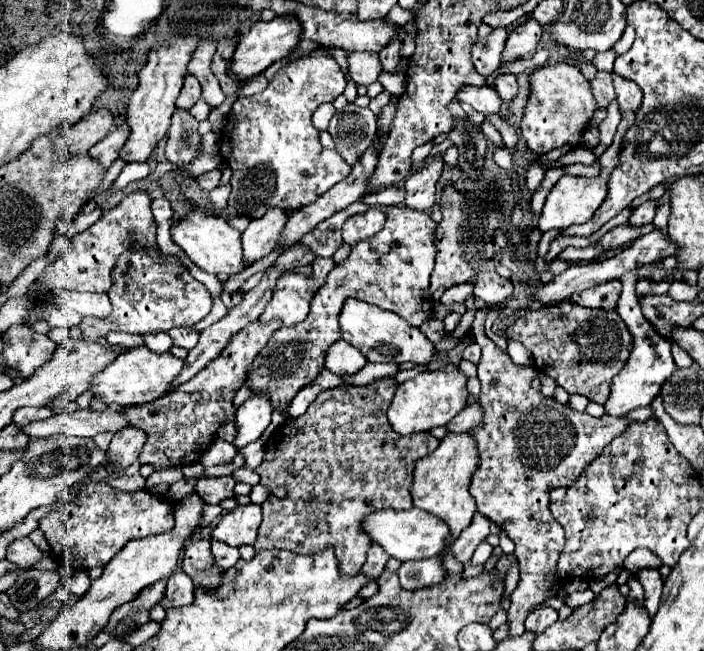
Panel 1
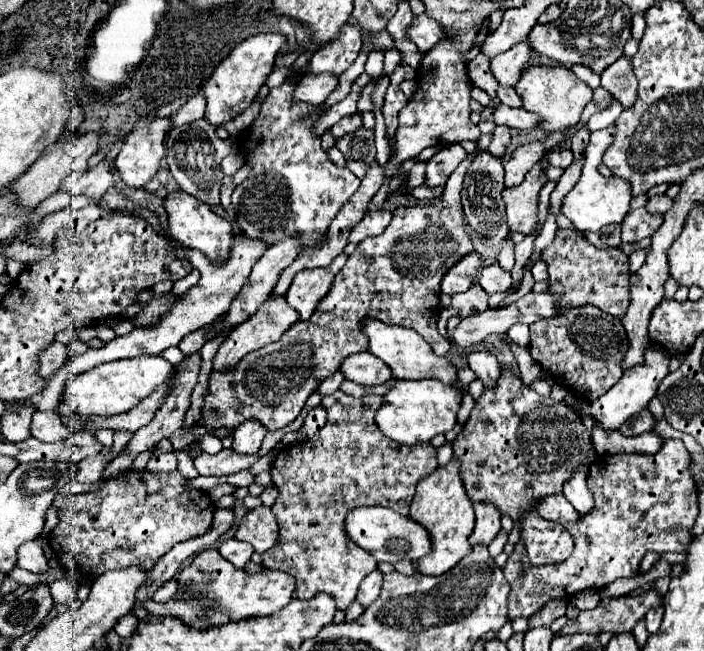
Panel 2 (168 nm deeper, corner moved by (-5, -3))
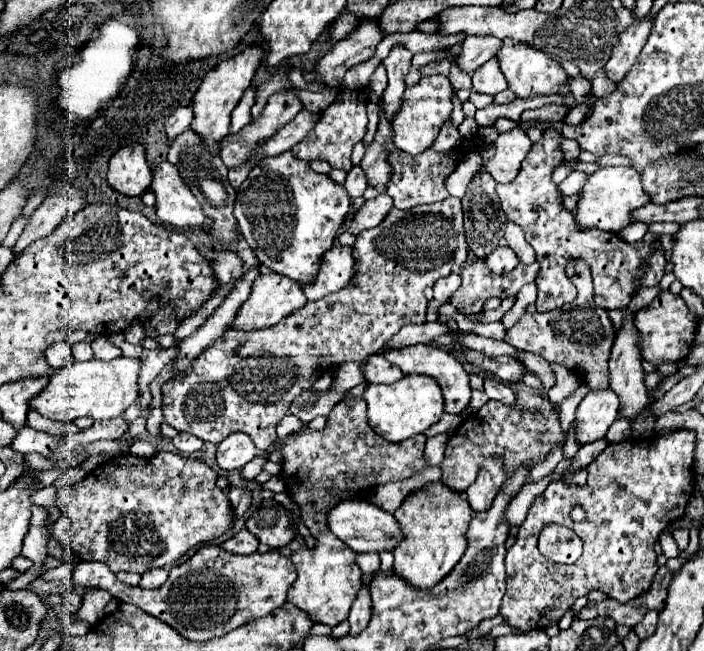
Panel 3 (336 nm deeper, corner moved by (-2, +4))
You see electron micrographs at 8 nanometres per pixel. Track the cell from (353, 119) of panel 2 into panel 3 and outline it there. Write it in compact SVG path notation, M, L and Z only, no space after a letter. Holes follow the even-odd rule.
M358 90L358 92L340 92L336 96L336 100L320 114L318 124L314 126L314 130L310 132L310 136L306 136L306 140L302 140L300 144L296 144L292 150L296 152L296 156L300 156L302 160L314 160L314 158L322 158L326 162L332 164L332 168L342 168L342 170L350 170L352 162L350 162L350 154L352 148L358 140L364 138L366 134L366 92Z

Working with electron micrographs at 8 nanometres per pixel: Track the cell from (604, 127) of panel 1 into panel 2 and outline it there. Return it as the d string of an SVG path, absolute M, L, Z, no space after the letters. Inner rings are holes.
M607 127L601 131L593 131L589 145L585 147L585 167L581 173L579 183L567 193L567 197L563 199L563 213L573 221L573 227L587 233L587 231L599 231L605 225L619 225L623 223L625 215L629 213L629 203L631 203L631 191L629 191L629 181L621 179L621 177L603 177L597 171L597 165L603 159L603 153L607 151L607 147L613 141L613 133L615 127Z

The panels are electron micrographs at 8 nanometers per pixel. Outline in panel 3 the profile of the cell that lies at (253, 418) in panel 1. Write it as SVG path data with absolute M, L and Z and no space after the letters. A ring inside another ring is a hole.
M234 432L218 444L216 462L224 470L234 470L234 468L240 470L254 456L258 456L258 450L250 440L250 436L246 436L244 432Z

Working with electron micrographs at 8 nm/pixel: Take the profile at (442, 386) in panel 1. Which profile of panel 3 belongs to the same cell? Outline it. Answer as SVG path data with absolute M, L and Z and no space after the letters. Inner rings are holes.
M406 374L394 384L368 384L364 390L368 404L368 422L376 434L390 442L402 442L428 430L444 414L444 396L436 380L426 374Z

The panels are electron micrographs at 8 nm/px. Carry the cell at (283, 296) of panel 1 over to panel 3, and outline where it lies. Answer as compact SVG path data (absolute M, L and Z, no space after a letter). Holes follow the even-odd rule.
M334 244L326 256L322 256L322 264L318 270L318 276L312 284L302 284L302 292L308 300L324 298L332 292L338 292L350 278L354 276L354 258L352 248Z

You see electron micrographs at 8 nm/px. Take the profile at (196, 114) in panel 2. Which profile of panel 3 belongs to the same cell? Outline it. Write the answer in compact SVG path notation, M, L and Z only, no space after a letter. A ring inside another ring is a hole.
M180 106L176 108L176 112L166 120L166 134L168 138L178 136L178 132L184 132L194 120L194 112L192 106Z

